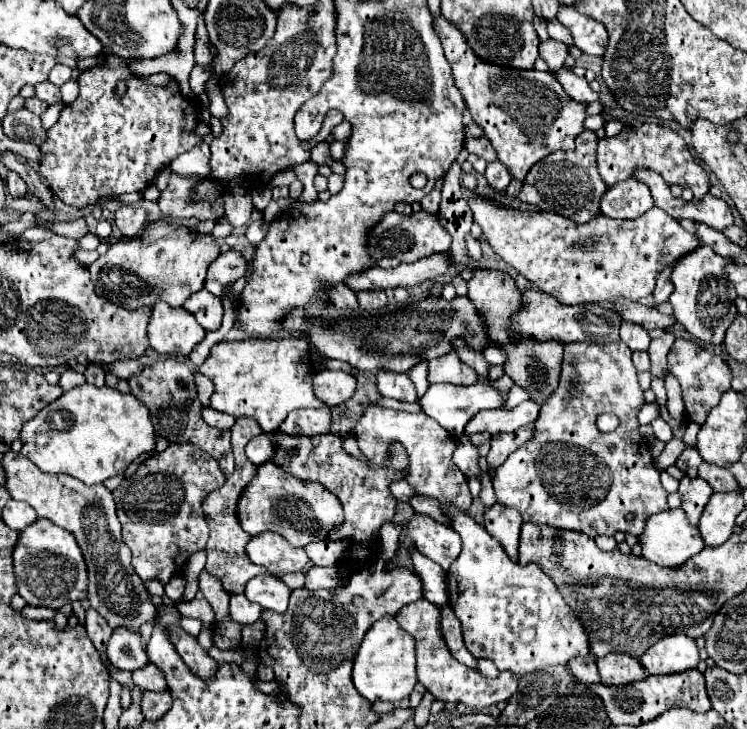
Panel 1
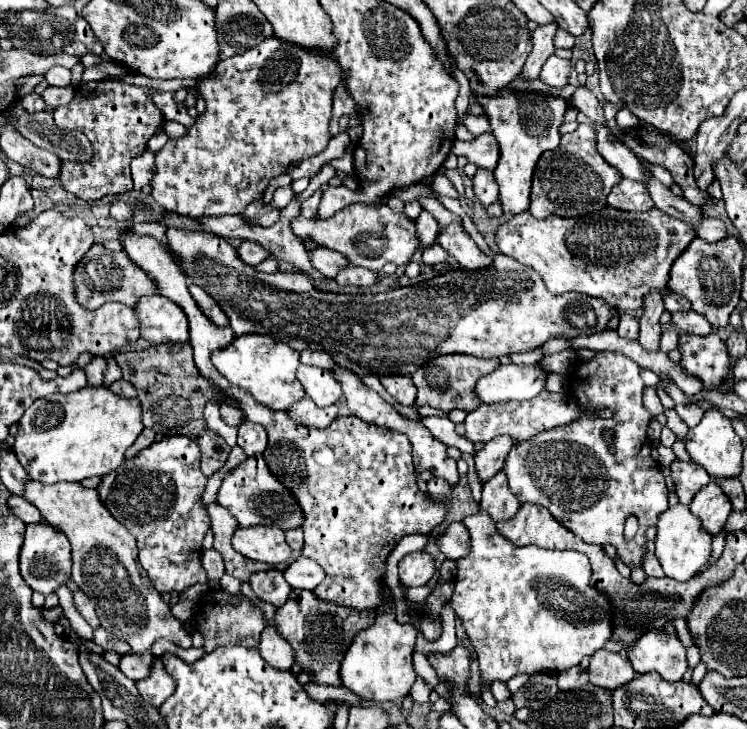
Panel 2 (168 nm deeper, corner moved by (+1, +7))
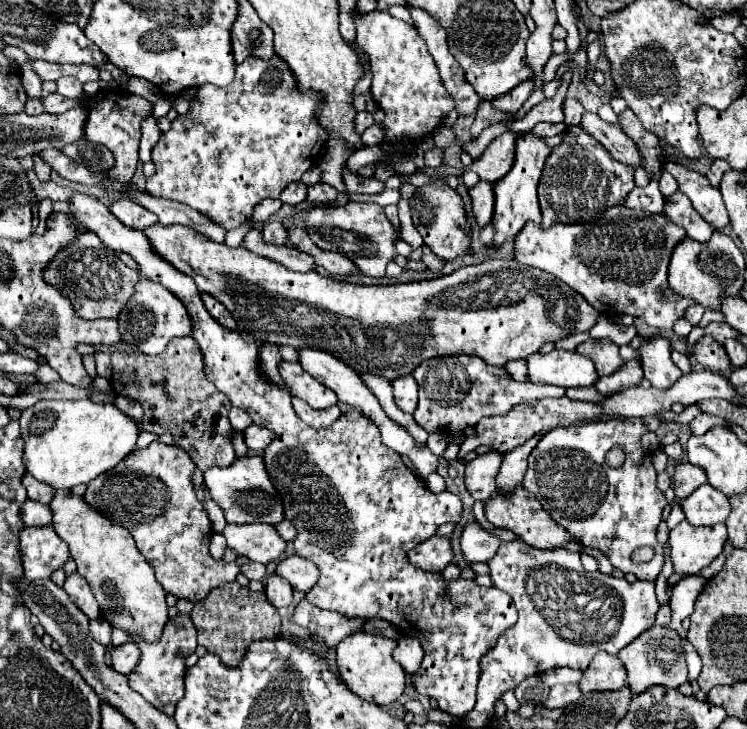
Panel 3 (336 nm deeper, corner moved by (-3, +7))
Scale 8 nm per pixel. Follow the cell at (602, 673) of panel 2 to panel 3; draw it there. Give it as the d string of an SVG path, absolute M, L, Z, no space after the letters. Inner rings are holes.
M597 652L581 678L581 692L593 690L621 690L625 686L625 666L615 654Z

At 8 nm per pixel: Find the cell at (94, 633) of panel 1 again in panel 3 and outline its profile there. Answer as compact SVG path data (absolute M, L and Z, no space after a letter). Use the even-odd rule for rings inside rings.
M77 572L71 574L71 576L67 576L63 588L69 594L69 598L89 616L89 620L97 620L101 616L99 606L97 606L97 600L93 598L91 588L87 586L87 582Z

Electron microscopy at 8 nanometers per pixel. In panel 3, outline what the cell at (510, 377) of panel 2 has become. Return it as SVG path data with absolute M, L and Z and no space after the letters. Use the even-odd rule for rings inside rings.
M553 350L549 354L533 354L527 360L527 382L569 386L593 386L597 380L595 366L577 352Z

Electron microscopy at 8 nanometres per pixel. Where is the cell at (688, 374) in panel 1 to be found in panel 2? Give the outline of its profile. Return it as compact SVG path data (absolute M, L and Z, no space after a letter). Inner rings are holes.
M683 334L679 338L677 348L683 354L681 366L689 374L697 376L705 384L705 390L715 388L731 368L725 342L717 334L709 334L709 336Z

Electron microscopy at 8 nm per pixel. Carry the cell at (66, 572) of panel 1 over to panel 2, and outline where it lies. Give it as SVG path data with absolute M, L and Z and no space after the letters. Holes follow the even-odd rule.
M45 522L29 524L25 530L25 542L21 548L21 576L23 576L23 580L35 592L49 596L51 592L57 590L57 586L65 584L71 578L69 572L71 572L69 540L65 540L65 536L61 536L61 532L57 532L55 528L51 528Z

